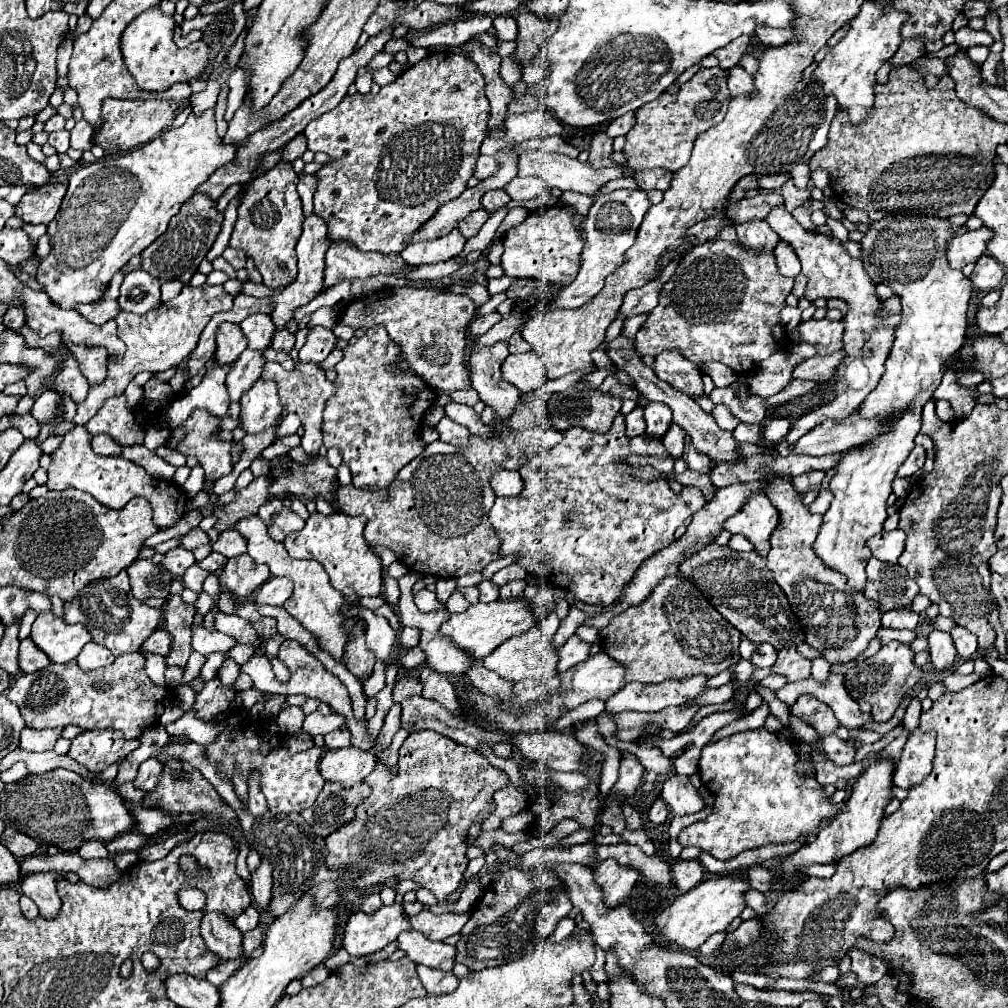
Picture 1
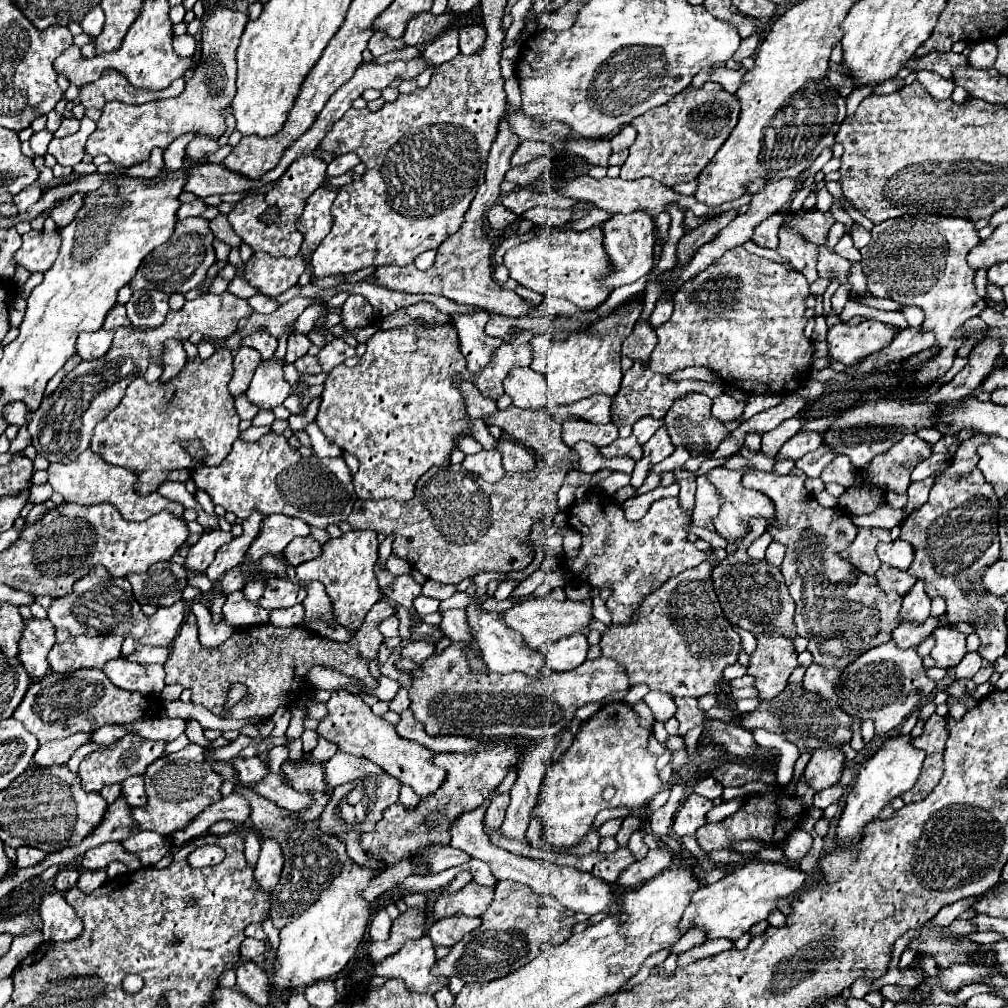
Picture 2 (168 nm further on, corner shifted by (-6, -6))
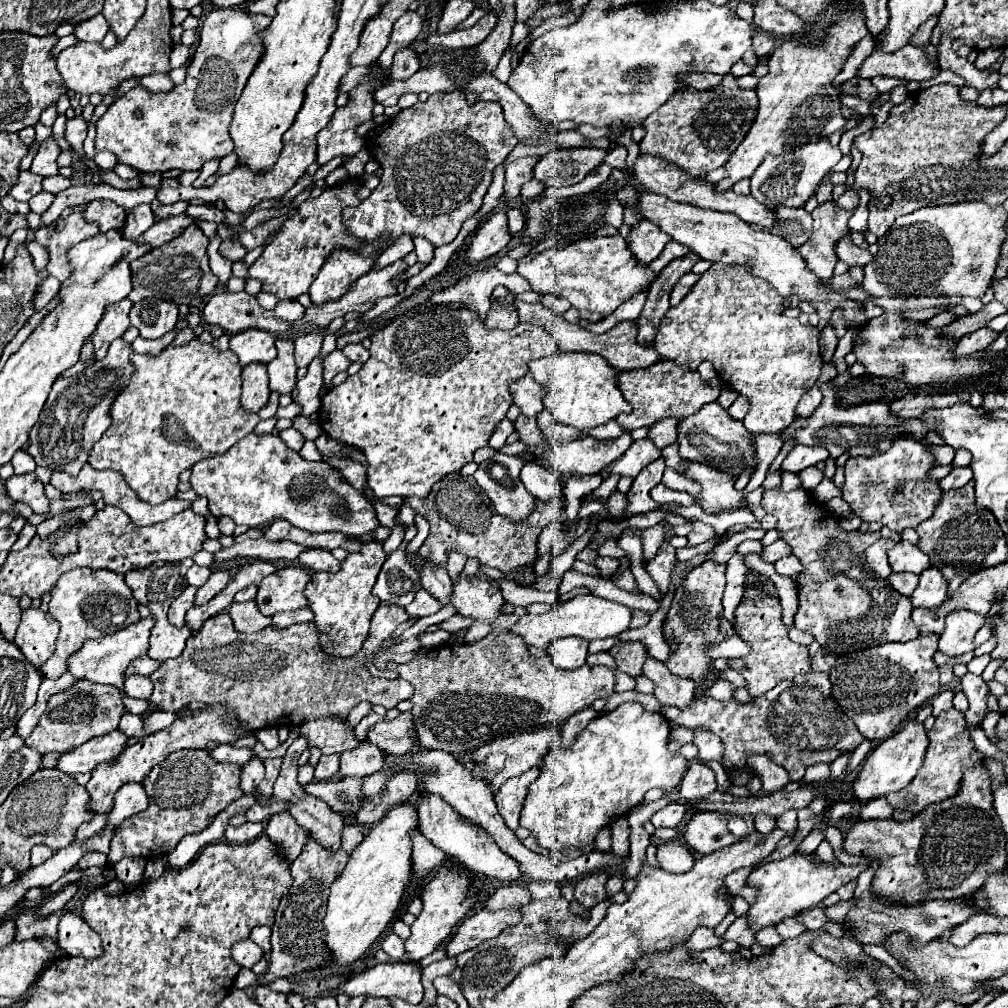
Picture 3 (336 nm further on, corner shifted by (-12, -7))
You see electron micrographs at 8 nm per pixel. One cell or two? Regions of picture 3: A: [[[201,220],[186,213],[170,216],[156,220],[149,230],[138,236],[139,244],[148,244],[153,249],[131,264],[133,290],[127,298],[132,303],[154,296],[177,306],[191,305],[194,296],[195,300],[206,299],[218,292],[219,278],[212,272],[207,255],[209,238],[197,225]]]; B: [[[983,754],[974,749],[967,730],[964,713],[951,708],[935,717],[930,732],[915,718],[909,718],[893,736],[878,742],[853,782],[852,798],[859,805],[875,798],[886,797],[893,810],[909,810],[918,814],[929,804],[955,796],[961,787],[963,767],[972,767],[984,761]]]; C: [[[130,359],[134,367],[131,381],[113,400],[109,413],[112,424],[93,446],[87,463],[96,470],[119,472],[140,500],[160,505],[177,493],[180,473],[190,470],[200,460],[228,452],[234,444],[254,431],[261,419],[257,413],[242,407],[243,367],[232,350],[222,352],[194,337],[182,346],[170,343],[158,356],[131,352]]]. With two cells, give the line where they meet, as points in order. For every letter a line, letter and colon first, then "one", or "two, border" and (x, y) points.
A: two, border (196, 224), (191, 223), (179, 234), (153, 249)
B: two, border (927, 732), (928, 745), (923, 763), (915, 776), (905, 787), (890, 792), (886, 797)
C: one

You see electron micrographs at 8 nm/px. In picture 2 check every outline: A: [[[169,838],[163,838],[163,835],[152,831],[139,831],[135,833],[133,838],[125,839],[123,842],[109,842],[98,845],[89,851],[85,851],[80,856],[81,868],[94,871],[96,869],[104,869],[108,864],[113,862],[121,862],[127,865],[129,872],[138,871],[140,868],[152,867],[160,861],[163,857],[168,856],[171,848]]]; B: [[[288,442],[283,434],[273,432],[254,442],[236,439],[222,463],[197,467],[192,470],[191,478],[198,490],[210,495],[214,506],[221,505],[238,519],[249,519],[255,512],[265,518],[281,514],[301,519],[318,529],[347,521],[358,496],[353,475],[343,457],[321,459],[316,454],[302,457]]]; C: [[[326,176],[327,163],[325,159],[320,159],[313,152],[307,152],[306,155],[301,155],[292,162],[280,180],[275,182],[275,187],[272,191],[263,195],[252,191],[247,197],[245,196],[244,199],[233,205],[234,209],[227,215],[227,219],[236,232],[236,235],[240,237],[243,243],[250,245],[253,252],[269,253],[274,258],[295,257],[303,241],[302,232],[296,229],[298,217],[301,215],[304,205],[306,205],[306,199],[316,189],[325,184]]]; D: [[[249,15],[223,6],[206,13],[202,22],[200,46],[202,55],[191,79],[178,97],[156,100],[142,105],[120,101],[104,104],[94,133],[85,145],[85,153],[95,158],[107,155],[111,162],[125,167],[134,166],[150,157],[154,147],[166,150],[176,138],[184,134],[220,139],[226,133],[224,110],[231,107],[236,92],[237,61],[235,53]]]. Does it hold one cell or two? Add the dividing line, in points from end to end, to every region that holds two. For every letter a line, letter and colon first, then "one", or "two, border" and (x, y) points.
A: two, border (121, 842), (127, 850), (138, 857), (143, 867)
B: one
C: one
D: one

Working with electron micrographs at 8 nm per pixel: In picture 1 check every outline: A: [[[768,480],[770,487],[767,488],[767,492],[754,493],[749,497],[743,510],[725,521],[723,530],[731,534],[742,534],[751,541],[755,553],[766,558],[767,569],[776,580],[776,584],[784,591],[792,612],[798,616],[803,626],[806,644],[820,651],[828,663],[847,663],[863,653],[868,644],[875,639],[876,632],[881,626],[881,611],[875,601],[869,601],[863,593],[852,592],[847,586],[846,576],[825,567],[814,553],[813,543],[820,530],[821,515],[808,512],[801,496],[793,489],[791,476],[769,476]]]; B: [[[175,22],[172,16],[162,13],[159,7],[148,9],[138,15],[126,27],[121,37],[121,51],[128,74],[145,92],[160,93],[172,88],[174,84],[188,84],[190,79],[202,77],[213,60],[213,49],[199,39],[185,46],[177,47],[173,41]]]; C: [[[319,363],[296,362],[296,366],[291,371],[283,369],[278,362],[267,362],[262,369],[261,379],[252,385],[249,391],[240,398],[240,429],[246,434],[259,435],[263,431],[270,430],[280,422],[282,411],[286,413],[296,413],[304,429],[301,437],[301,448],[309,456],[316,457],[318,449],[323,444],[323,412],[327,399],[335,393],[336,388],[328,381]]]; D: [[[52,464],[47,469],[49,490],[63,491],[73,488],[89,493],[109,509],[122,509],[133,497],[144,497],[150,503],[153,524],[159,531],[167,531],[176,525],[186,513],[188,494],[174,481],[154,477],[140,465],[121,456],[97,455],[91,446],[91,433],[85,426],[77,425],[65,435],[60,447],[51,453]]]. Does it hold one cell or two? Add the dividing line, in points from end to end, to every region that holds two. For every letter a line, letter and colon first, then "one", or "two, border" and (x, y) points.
A: two, border (765, 494), (780, 516), (779, 523), (769, 536), (770, 547), (765, 557)
B: one
C: two, border (261, 379), (270, 380), (276, 386), (282, 410)
D: one

